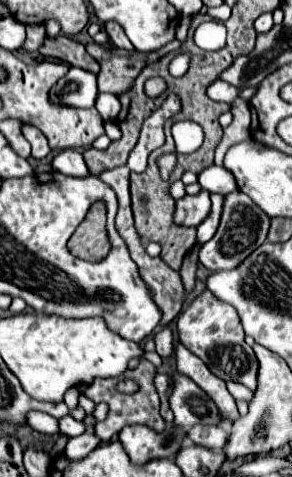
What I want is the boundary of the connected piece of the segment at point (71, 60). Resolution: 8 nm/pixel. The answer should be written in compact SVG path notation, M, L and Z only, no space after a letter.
M65 35L47 37L45 43L39 47L39 53L45 57L65 61L73 67L83 67L85 71L97 71L97 61L91 55L87 55L85 45Z

